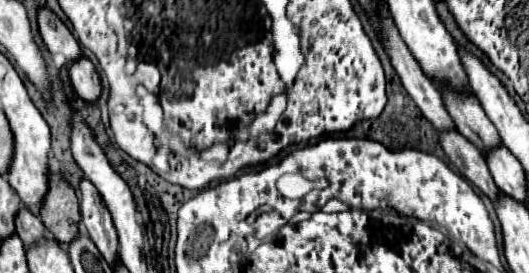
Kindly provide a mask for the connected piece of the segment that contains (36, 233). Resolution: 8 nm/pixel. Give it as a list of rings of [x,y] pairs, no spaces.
[[[26,207],[20,209],[18,219],[16,219],[16,227],[18,227],[18,237],[22,239],[22,243],[26,247],[36,245],[38,241],[42,241],[46,237],[44,223],[38,217],[34,217]]]

